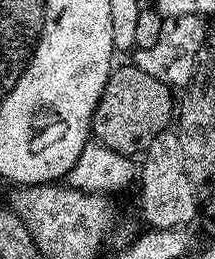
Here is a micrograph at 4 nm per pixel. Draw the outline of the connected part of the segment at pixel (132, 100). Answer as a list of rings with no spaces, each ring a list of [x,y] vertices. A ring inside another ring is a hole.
[[[128,65],[128,67],[116,66],[107,78],[105,93],[101,93],[101,101],[95,110],[95,116],[91,118],[91,130],[94,138],[99,143],[115,150],[119,154],[130,157],[138,156],[146,151],[149,145],[153,145],[153,137],[157,137],[162,131],[168,130],[172,126],[173,116],[177,111],[177,99],[172,88],[163,83],[157,77],[149,77],[140,67]]]

